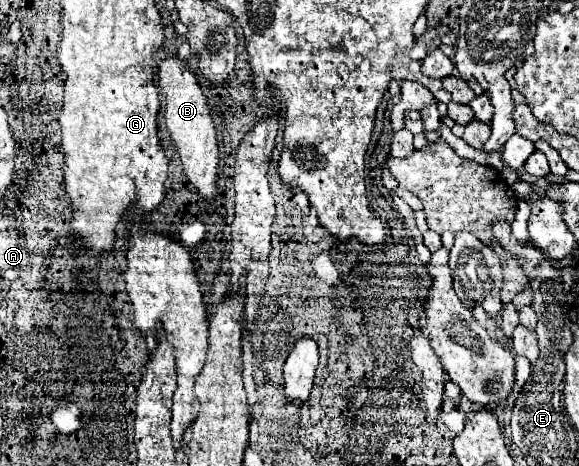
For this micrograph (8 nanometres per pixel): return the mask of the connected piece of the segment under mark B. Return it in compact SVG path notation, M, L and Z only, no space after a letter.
M178 55L166 57L158 63L158 83L162 95L166 99L166 125L170 137L176 145L176 151L182 159L184 173L194 183L198 193L206 199L216 195L216 169L218 169L218 143L216 143L216 127L210 115L210 105L206 95L200 89L198 77L188 69L188 63Z

